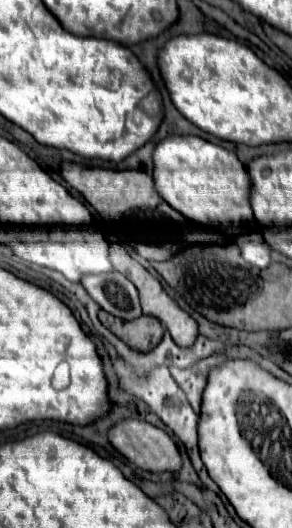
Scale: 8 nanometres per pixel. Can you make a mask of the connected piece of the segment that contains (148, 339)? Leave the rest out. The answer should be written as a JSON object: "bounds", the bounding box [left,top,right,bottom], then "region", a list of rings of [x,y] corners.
{"bounds":[100,310,162,350],"region":[[[100,310],[100,322],[108,326],[116,336],[120,336],[128,346],[136,350],[150,350],[162,338],[162,324],[154,316],[138,316],[134,320],[120,320],[106,310]]]}

